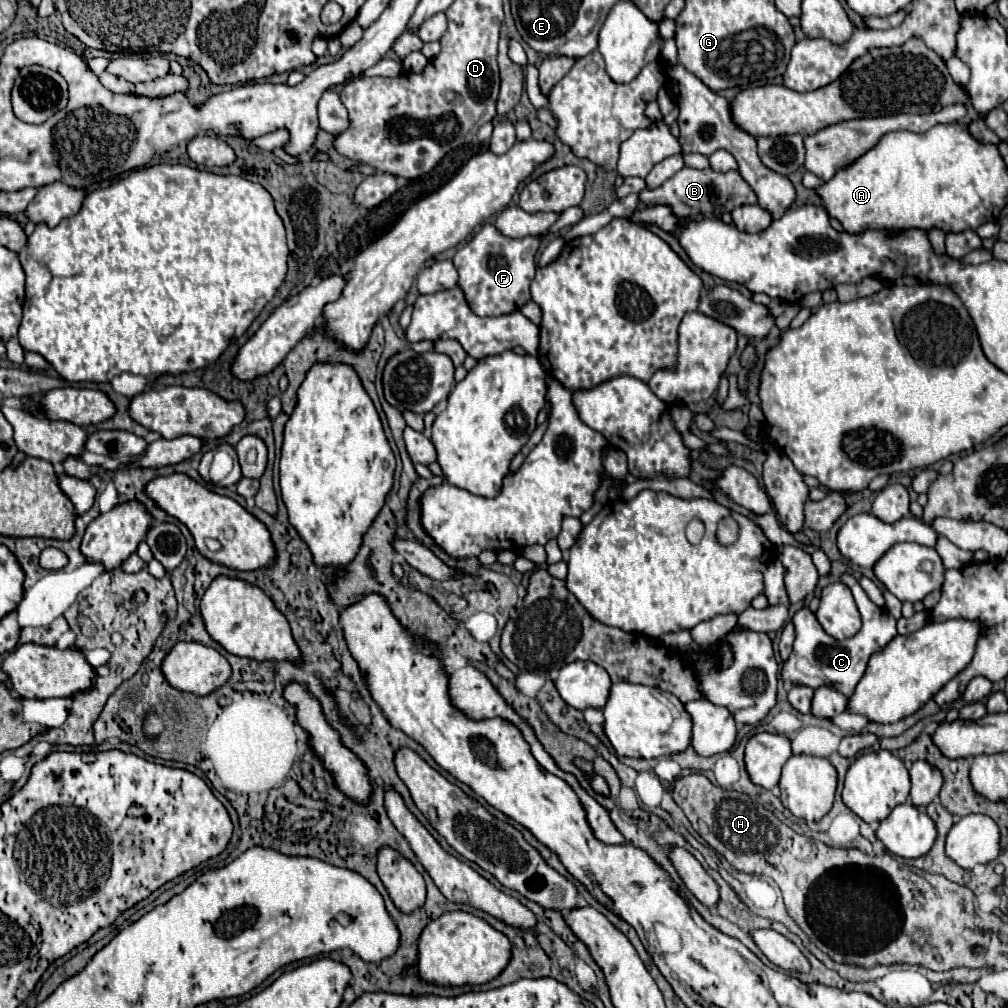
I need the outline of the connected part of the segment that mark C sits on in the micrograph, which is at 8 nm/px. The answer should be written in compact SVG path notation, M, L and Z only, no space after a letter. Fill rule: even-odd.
M845 572L841 576L841 582L845 586L849 586L849 590L853 592L855 596L855 602L857 602L857 608L861 612L861 618L863 618L863 626L861 630L851 636L851 638L845 638L845 640L835 640L833 636L829 636L821 624L815 620L815 614L809 612L807 608L799 610L795 616L793 616L793 626L795 626L795 644L793 644L793 652L789 656L789 660L783 664L783 678L789 678L793 684L803 684L803 686L809 686L809 688L819 688L819 686L833 686L835 690L839 690L841 694L845 696L851 696L859 678L863 676L865 668L867 668L867 660L873 652L881 650L889 640L893 640L897 636L897 628L895 628L895 618L885 610L885 608L879 608L875 606L867 594L863 592L863 588L859 586L859 582L849 574ZM805 658L813 670L811 674L809 672L803 672L797 668L799 660Z

